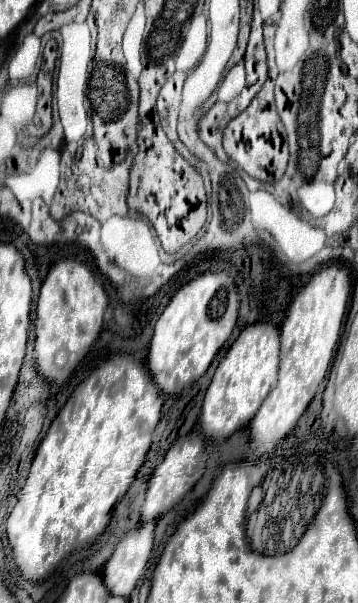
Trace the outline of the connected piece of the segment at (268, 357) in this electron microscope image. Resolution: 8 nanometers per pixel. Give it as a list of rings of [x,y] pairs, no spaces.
[[[253,323],[245,327],[221,359],[205,393],[205,401],[201,407],[203,435],[211,439],[227,439],[237,429],[249,425],[249,421],[277,383],[279,361],[279,331],[269,323]]]

